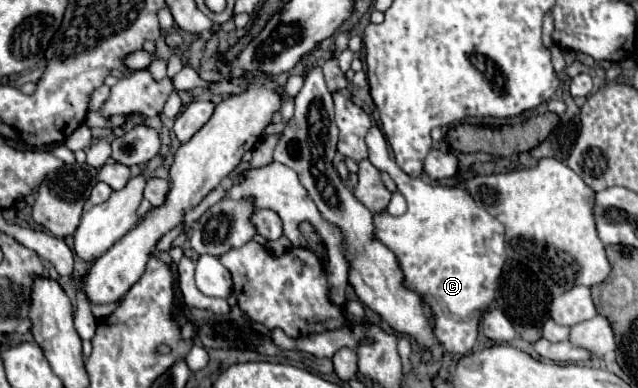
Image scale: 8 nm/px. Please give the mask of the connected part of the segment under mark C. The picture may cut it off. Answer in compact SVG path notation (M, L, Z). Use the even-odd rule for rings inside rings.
M377 125L369 129L365 141L369 147L369 161L379 171L387 171L391 175L391 179L397 183L397 189L405 195L407 205L409 205L407 213L401 217L391 217L389 213L373 215L373 225L375 225L373 235L395 253L399 267L403 271L405 287L417 293L429 305L433 321L435 321L435 335L443 343L445 351L453 355L467 355L467 351L471 351L477 341L479 319L495 299L497 281L503 271L503 263L507 259L505 239L503 239L505 229L493 215L489 214L487 207L475 203L465 189L429 185L427 181L421 181L417 177L409 177L407 173L403 173L397 167L397 163L389 157L387 141Z

